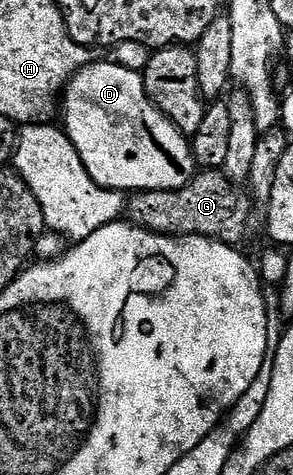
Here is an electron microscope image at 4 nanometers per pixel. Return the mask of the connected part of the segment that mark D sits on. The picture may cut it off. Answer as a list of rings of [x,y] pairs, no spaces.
[[[96,59],[72,73],[66,85],[61,128],[93,183],[112,191],[177,189],[196,174],[197,160],[191,154],[184,131],[147,100],[136,70],[131,70],[127,65],[118,65],[115,61]]]

